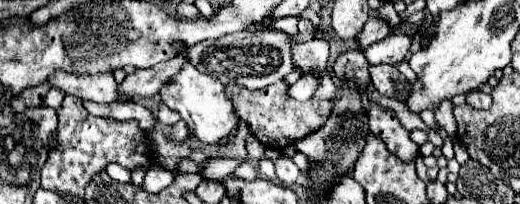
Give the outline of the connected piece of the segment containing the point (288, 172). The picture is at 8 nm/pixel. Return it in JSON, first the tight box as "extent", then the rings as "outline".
{"extent":[275,158,299,186],"outline":[[[277,158],[275,160],[275,174],[285,186],[293,186],[299,180],[299,168],[291,158]]]}

